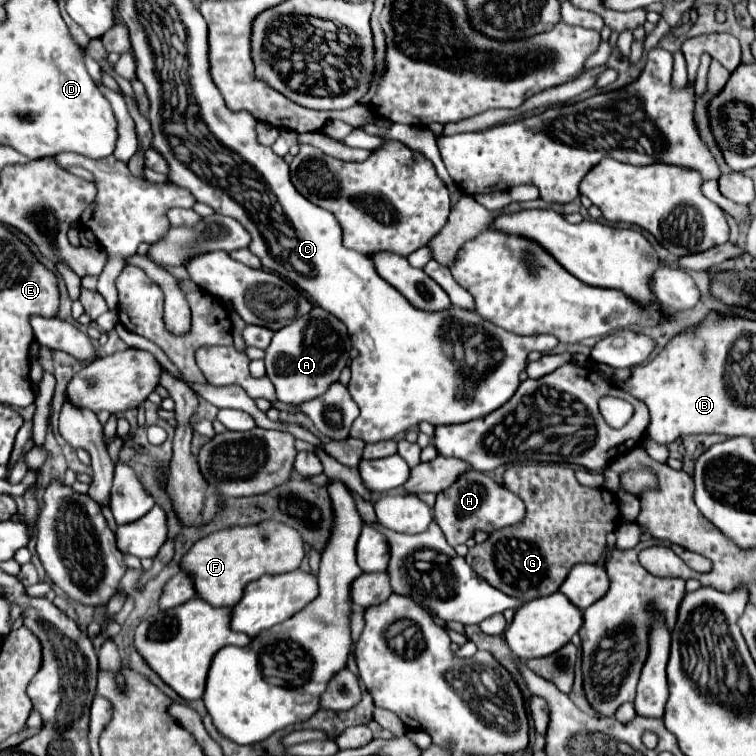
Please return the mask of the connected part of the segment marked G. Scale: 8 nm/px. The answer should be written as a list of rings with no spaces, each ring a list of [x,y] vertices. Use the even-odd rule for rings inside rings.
[[[557,463],[513,465],[503,473],[503,487],[509,489],[511,493],[515,493],[517,497],[521,497],[521,501],[527,507],[525,519],[515,525],[489,533],[487,541],[477,543],[465,555],[465,561],[469,563],[469,567],[475,573],[479,573],[479,577],[483,577],[491,587],[495,587],[511,597],[517,597],[521,601],[531,601],[531,599],[555,593],[561,587],[561,583],[567,579],[573,565],[597,563],[597,559],[601,557],[601,553],[605,549],[605,535],[615,529],[615,517],[619,513],[613,493],[609,493],[605,489],[591,489],[591,487],[581,485],[575,479],[571,467],[557,465]]]

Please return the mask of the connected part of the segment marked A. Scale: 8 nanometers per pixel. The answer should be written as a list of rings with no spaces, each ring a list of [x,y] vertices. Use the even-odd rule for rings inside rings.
[[[313,307],[307,317],[297,317],[287,327],[273,335],[273,341],[265,355],[267,377],[271,379],[277,399],[287,405],[301,405],[323,395],[341,375],[347,365],[351,341],[347,327],[321,307]]]

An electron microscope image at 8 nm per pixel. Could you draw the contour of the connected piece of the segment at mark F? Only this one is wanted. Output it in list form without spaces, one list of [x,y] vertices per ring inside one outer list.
[[[261,521],[257,525],[231,527],[223,531],[215,531],[203,539],[199,539],[187,557],[183,557],[183,571],[191,571],[195,591],[207,603],[215,607],[235,607],[247,583],[259,579],[261,575],[279,575],[287,571],[299,569],[305,557],[303,539],[299,531],[279,521]]]

